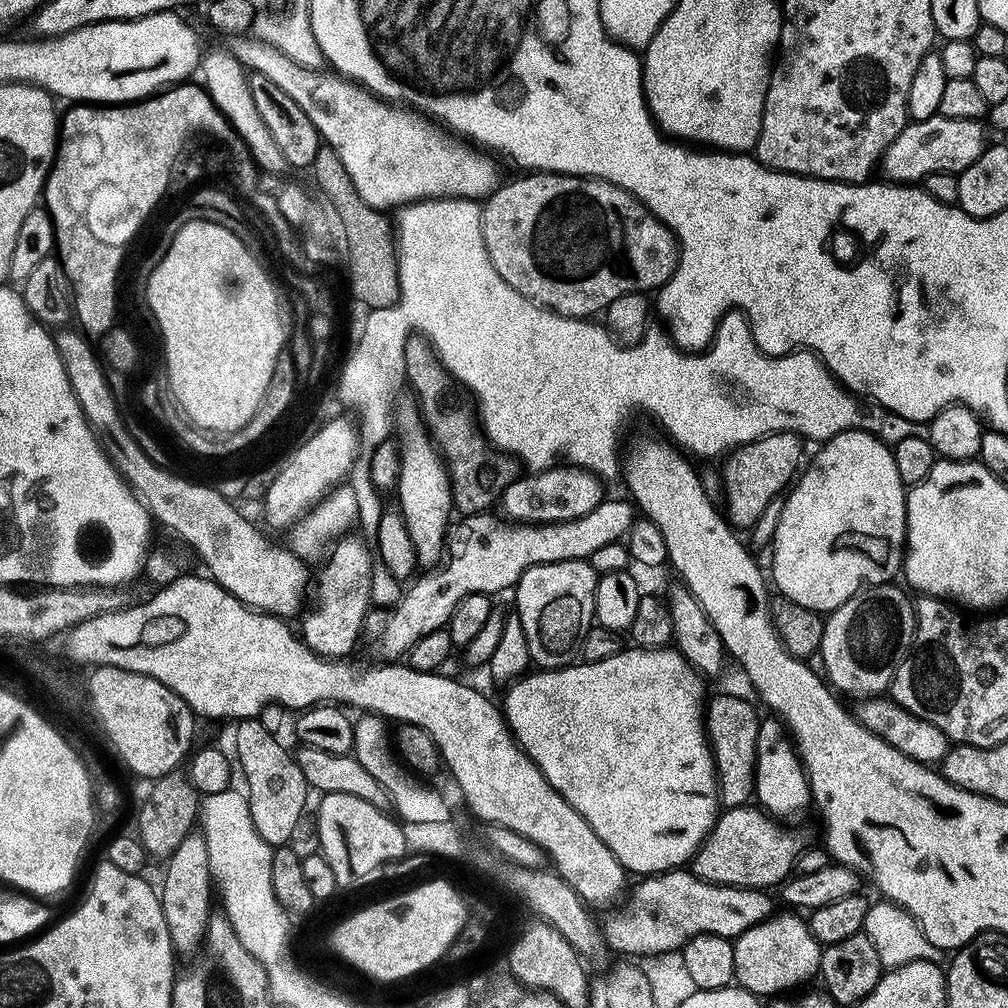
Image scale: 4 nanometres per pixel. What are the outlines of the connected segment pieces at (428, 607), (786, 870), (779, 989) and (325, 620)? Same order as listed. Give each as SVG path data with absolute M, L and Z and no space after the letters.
M605 498L598 506L594 506L594 510L582 514L576 520L563 520L557 524L503 528L492 514L469 515L457 519L449 527L446 555L442 563L420 574L424 576L417 575L403 589L400 600L389 611L388 621L375 645L375 659L380 662L396 662L407 657L414 642L445 627L458 602L462 602L462 598L472 592L497 594L503 588L515 589L522 574L535 564L588 560L594 550L619 541L634 519L633 505L627 499L624 500Z
M756 806L721 811L708 837L696 849L696 855L690 861L690 871L711 884L775 889L793 875L796 855L802 847L802 841L784 828L787 827L783 823Z
M784 910L781 916L774 914L758 926L750 926L750 930L736 937L732 949L735 983L757 998L779 997L787 993L784 992L787 988L798 987L820 971L822 946L808 929L807 919L792 910Z
M352 534L337 539L331 545L331 550L332 553L321 566L320 573L317 576L315 573L314 587L310 592L310 604L313 604L313 608L309 607L303 613L305 616L300 628L304 631L304 643L313 652L325 658L348 658L355 650L356 643L362 640L365 616L372 604L371 574L374 556L369 545L363 539L355 540Z

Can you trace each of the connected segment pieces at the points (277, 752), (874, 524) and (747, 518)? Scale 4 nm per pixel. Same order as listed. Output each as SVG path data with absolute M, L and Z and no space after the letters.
M259 717L237 721L234 750L246 780L246 795L254 828L266 843L275 848L287 845L305 815L305 800L309 790L305 775L295 757L261 723Z
M860 428L846 430L834 438L823 441L819 445L816 457L808 464L804 473L799 473L798 479L791 485L785 499L785 509L778 520L777 530L772 538L770 553L772 552L772 576L776 579L779 595L798 602L798 606L806 606L810 610L827 614L833 612L838 606L845 604L850 597L856 595L868 586L887 584L893 579L892 575L899 573L906 551L906 533L908 530L908 505L906 503L906 485L899 477L898 468L895 466L893 449L884 444L874 434L863 432Z
M776 434L764 436L760 440L733 448L723 457L724 504L728 507L726 516L737 529L751 529L766 504L777 499L793 483L794 473L797 471L795 458L784 452L772 456L772 452L779 450L780 440L781 437Z

